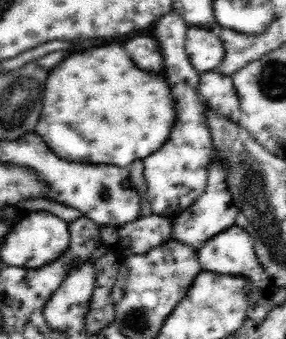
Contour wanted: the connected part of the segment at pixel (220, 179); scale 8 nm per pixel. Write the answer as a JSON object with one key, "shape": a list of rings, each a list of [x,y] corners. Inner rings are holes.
{"shape":[[[214,156],[211,160],[208,175],[207,190],[190,207],[183,209],[172,219],[173,241],[187,245],[187,247],[193,248],[195,252],[201,251],[201,248],[210,240],[209,238],[213,238],[222,230],[227,230],[227,228],[236,224],[238,208],[232,203],[228,186],[225,184],[224,166],[222,166],[220,158]]]}

